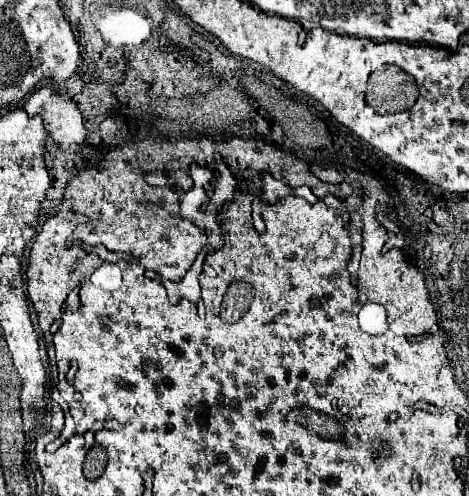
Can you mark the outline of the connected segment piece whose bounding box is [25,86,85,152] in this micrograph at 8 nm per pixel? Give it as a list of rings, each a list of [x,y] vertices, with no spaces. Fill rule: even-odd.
[[[53,86],[35,90],[35,94],[31,94],[25,102],[25,112],[29,116],[39,114],[43,118],[45,130],[59,148],[71,152],[79,152],[83,148],[85,128],[81,112],[73,100],[59,94]]]

